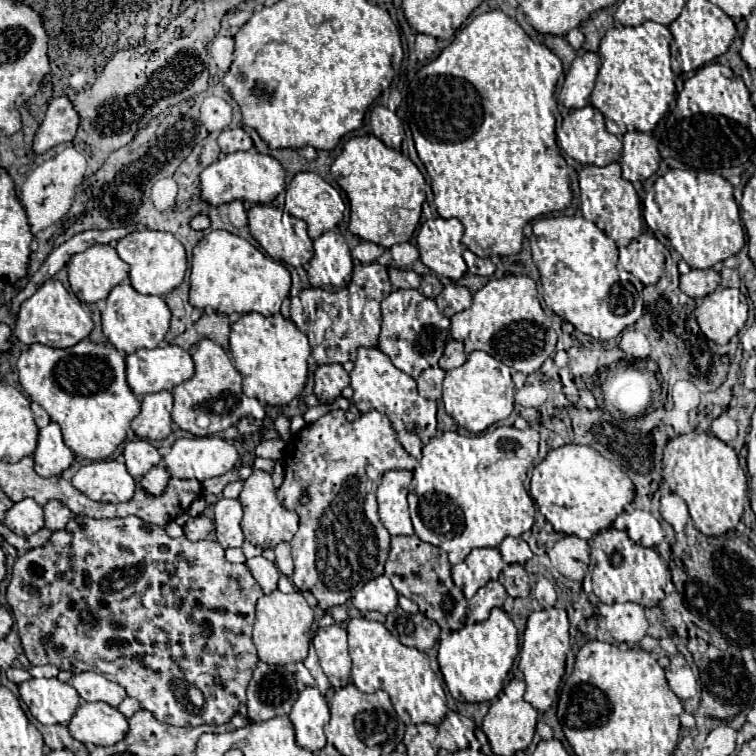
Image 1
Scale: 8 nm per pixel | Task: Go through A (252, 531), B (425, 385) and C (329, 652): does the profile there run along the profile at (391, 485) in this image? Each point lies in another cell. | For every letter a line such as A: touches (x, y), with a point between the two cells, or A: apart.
A: apart
B: apart
C: apart

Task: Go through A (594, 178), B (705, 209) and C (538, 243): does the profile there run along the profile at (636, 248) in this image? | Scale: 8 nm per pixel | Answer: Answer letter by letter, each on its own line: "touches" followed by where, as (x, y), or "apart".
A: touches (632, 240)
B: touches (658, 239)
C: touches (618, 256)

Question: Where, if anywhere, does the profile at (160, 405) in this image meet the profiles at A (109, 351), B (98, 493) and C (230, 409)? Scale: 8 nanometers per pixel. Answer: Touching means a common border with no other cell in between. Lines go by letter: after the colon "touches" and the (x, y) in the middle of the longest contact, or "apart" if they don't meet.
A: touches (137, 415)
B: apart
C: touches (172, 410)

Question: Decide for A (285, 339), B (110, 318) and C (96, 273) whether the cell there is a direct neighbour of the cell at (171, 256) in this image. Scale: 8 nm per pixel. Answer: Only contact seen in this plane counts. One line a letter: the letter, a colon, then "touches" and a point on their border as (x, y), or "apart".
A: apart
B: touches (141, 292)
C: touches (124, 261)

